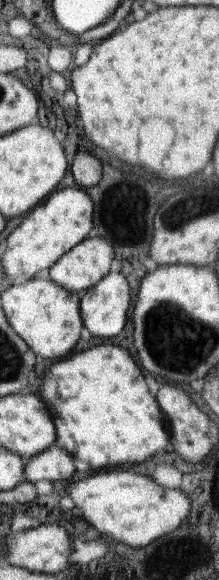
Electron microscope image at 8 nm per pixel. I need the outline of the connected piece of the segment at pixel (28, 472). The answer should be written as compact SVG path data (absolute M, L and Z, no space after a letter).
M56 444L45 451L31 456L24 467L24 477L27 481L61 481L71 477L75 471L73 457L59 449Z

